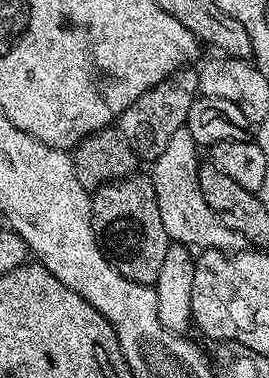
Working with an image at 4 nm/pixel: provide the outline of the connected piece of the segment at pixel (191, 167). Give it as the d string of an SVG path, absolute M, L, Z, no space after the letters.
M187 127L174 130L170 142L166 142L166 150L151 161L150 175L154 194L158 202L158 214L162 214L162 226L166 226L169 241L183 244L192 250L216 248L219 252L239 252L246 242L234 230L224 229L222 222L206 206L206 198L202 198L202 190L198 186L198 174L202 163L201 157L196 157L198 146L189 134Z

